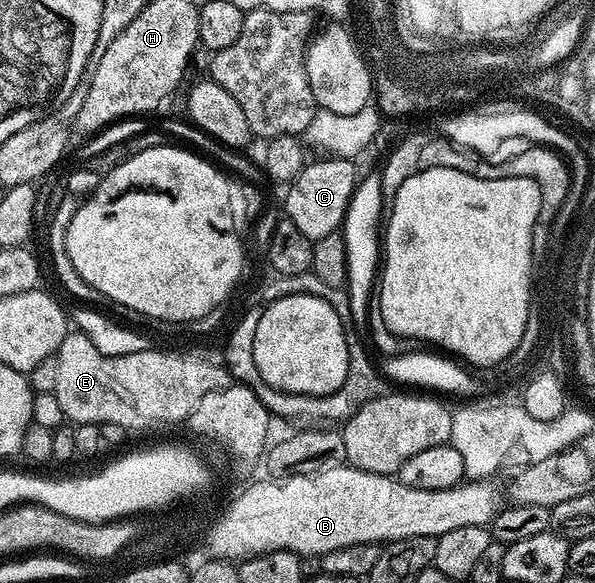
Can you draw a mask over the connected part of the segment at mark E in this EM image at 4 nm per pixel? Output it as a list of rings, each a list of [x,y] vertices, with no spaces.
[[[76,329],[70,330],[69,334],[66,335],[65,340],[59,345],[56,357],[59,361],[59,373],[55,377],[53,394],[56,395],[59,405],[63,405],[63,413],[66,420],[73,425],[80,425],[82,423],[96,423],[98,425],[110,423],[111,425],[123,425],[126,429],[133,429],[133,427],[153,427],[156,423],[177,423],[180,419],[182,422],[188,420],[189,415],[195,409],[195,405],[199,405],[199,401],[203,401],[203,397],[207,397],[207,393],[219,391],[223,387],[230,386],[231,383],[231,372],[228,367],[205,366],[205,362],[200,363],[190,358],[174,358],[171,352],[168,356],[164,356],[157,349],[150,349],[139,353],[127,353],[121,356],[105,356],[88,340],[84,333]]]

